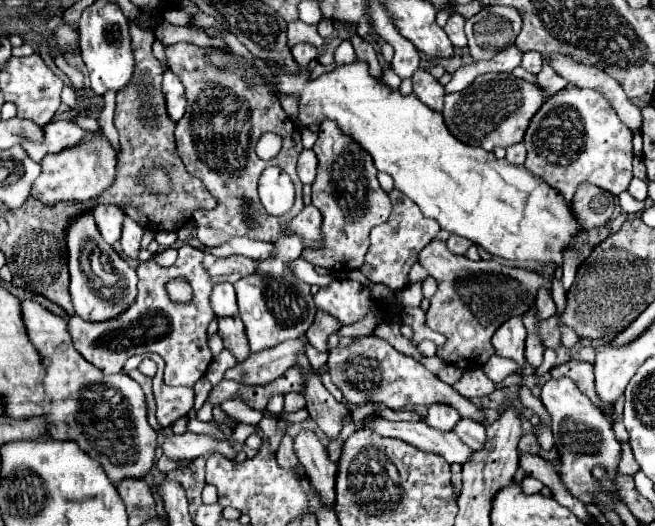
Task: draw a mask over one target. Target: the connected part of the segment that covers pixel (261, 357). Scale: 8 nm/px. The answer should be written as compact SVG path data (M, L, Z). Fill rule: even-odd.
M298 339L284 341L274 349L262 349L262 353L250 353L250 357L224 373L224 379L232 379L244 385L266 385L288 367L296 363L296 353L304 351Z

